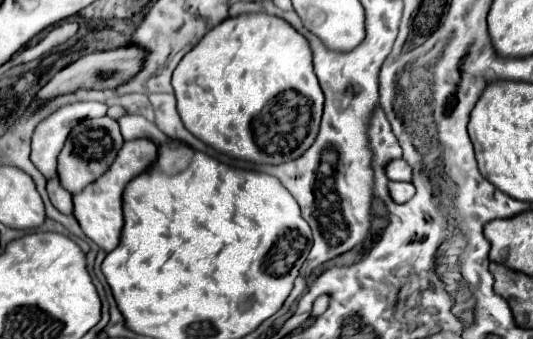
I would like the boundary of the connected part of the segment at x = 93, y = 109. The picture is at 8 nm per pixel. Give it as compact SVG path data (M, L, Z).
M78 101L64 105L52 113L52 117L46 117L38 127L34 129L32 135L32 163L36 169L46 177L56 175L56 161L58 153L70 133L70 129L90 117L104 117L106 115L106 105L104 103L94 103L94 101Z

